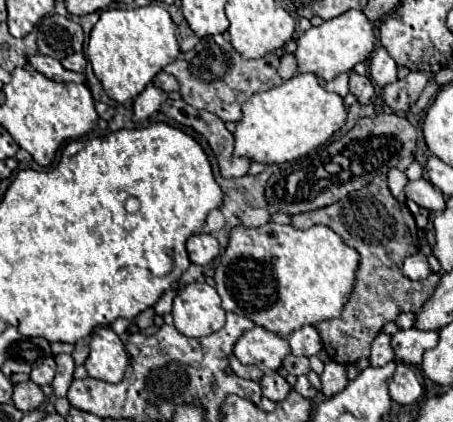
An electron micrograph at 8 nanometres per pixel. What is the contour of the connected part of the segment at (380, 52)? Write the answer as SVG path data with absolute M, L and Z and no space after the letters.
M377 48L377 50L371 54L369 78L371 78L377 86L381 86L381 88L397 80L397 64L395 64L395 60L387 54L387 50Z

